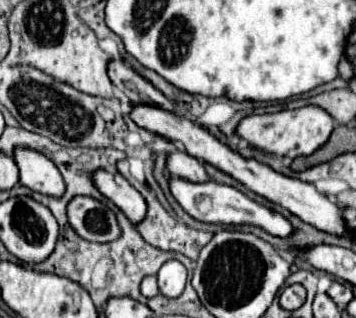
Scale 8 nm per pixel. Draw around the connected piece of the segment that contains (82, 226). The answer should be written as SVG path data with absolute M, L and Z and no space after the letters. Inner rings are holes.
M73 197L67 205L67 219L75 233L87 241L109 243L121 235L113 211L93 197Z

